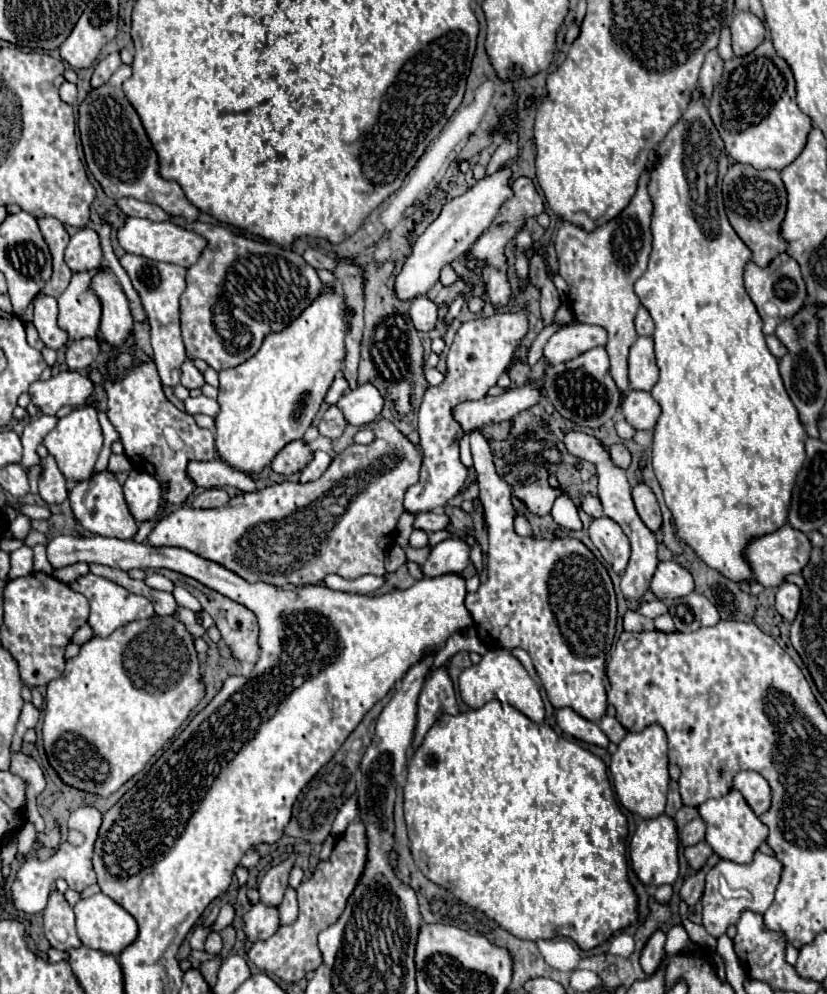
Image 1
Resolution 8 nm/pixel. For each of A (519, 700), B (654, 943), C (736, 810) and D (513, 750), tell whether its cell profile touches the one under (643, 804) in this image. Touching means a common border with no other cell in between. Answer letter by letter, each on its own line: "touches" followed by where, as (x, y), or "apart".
A: apart
B: apart
C: apart
D: touches (612, 785)

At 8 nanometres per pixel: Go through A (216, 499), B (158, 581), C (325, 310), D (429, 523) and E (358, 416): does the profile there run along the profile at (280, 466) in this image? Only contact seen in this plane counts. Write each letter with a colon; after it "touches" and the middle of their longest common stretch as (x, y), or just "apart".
A: apart
B: apart
C: touches (283, 448)
D: apart
E: apart

